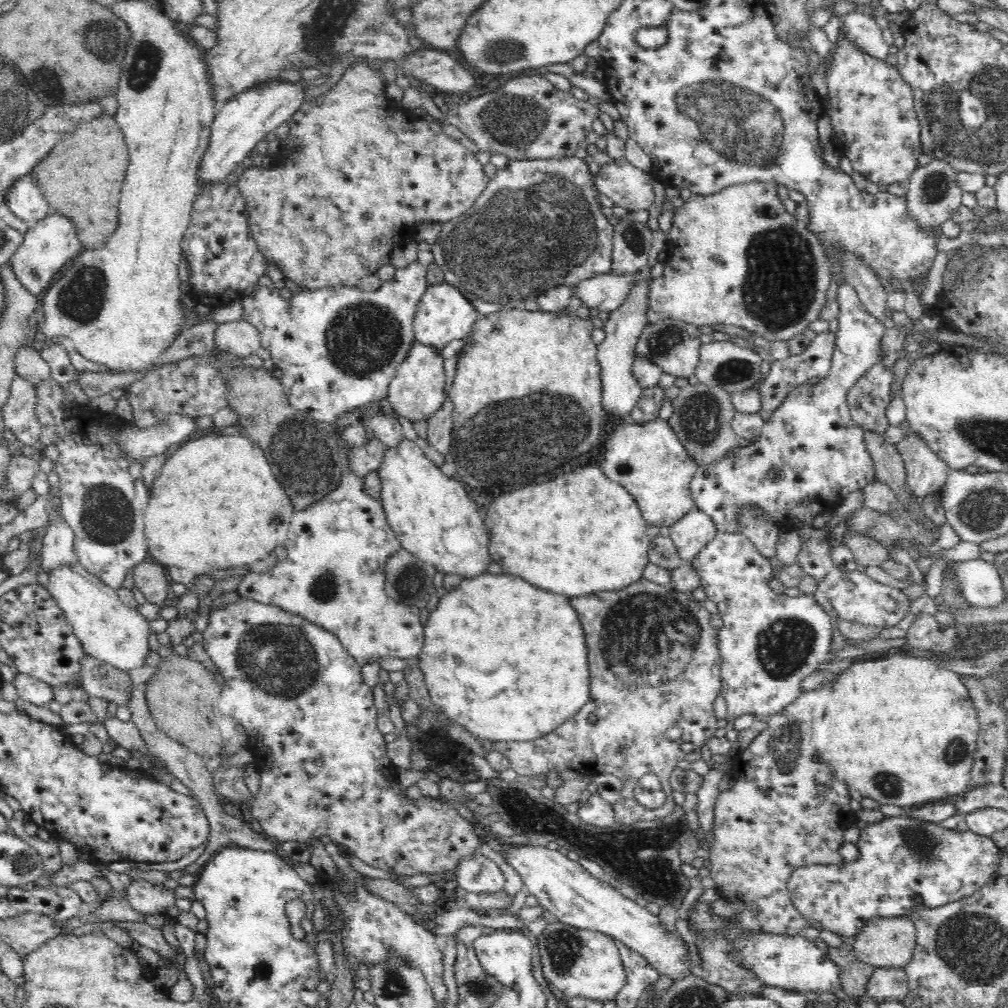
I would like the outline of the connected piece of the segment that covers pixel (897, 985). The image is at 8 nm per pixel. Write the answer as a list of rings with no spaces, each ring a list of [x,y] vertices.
[[[875,967],[865,992],[878,1004],[884,1001],[902,1003],[908,990],[907,974],[902,967]]]

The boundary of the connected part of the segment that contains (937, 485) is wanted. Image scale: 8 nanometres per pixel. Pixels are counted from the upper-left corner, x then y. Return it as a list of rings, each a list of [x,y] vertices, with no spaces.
[[[912,432],[895,447],[905,463],[908,487],[912,489],[916,501],[922,503],[926,496],[938,494],[948,478],[950,468],[947,468],[947,464],[926,448],[924,442]]]

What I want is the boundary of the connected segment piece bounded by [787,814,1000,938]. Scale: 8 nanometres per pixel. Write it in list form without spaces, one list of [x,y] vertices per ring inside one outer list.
[[[906,814],[887,817],[867,828],[859,828],[859,839],[855,844],[858,857],[844,867],[808,866],[796,869],[787,882],[787,892],[798,913],[807,922],[811,919],[822,923],[826,931],[841,937],[856,937],[870,918],[909,916],[916,903],[927,907],[944,906],[966,898],[982,888],[986,879],[996,873],[1000,866],[1000,850],[991,837],[948,830],[940,824],[920,823]]]

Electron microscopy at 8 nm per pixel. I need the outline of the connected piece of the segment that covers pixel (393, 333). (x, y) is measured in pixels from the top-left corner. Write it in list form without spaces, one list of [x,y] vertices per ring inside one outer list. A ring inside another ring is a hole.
[[[417,261],[396,269],[391,280],[382,281],[380,288],[372,292],[338,286],[333,289],[304,289],[292,298],[284,299],[280,296],[280,289],[271,284],[259,285],[242,298],[242,320],[251,322],[259,331],[261,347],[271,352],[274,365],[282,371],[281,383],[290,406],[316,421],[328,423],[336,430],[338,443],[346,454],[346,466],[349,466],[347,456],[350,447],[342,441],[336,420],[344,412],[387,398],[390,382],[416,342],[413,325],[417,307],[428,290],[427,272],[428,266]]]

